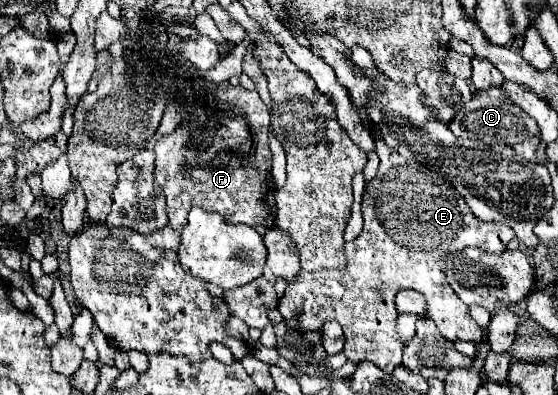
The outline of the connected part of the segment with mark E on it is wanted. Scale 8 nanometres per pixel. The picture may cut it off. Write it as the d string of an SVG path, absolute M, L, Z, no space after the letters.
M377 126L375 134L375 146L377 154L381 158L379 172L375 180L367 186L367 192L363 194L363 232L359 234L357 240L349 242L345 246L345 256L347 256L347 268L345 270L323 270L323 272L299 272L297 284L287 286L285 296L279 304L279 312L289 320L297 318L301 322L303 332L315 332L319 330L327 320L335 320L341 324L343 334L345 334L345 356L351 362L363 362L369 360L375 366L379 366L383 372L391 374L399 364L401 364L401 352L403 344L400 340L396 328L398 313L395 309L395 296L401 288L411 288L427 298L427 314L433 318L437 328L443 332L443 336L451 342L455 340L469 340L475 346L485 344L483 340L483 328L469 316L467 306L455 296L453 290L449 290L449 284L441 272L441 260L451 254L453 250L477 246L483 250L491 252L503 252L507 242L515 238L511 226L499 224L499 222L481 222L475 218L463 196L447 184L437 172L423 164L415 164L403 156L399 156L393 148L389 148L381 140L381 132Z

